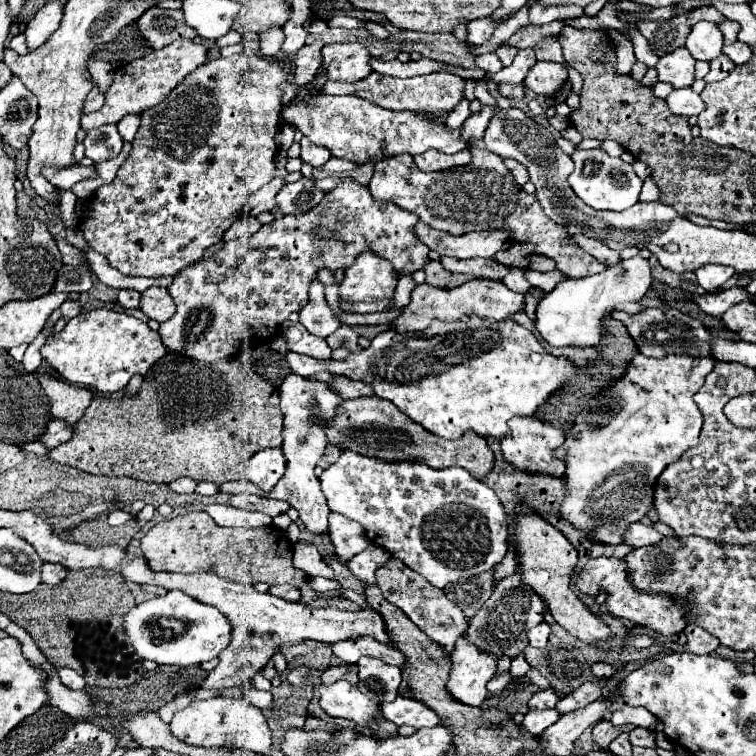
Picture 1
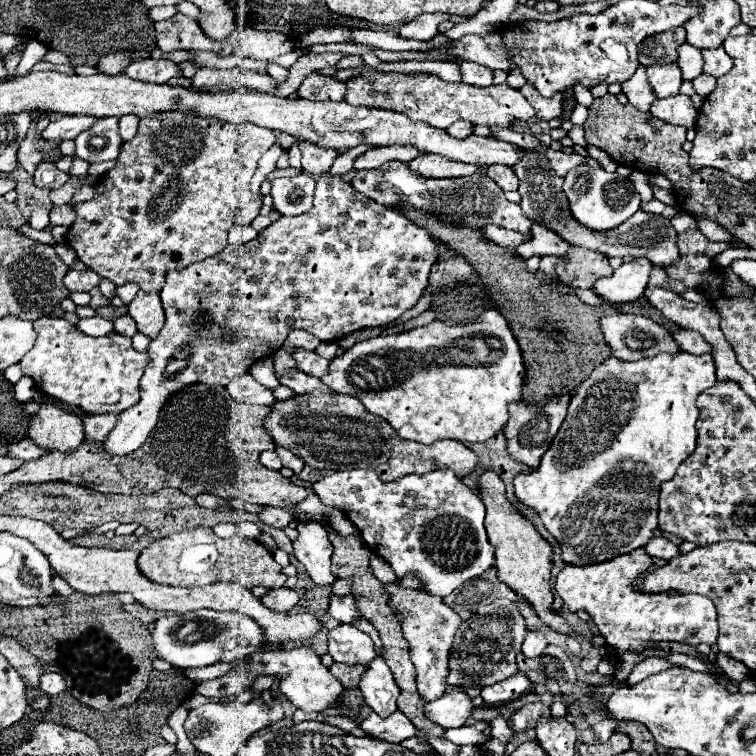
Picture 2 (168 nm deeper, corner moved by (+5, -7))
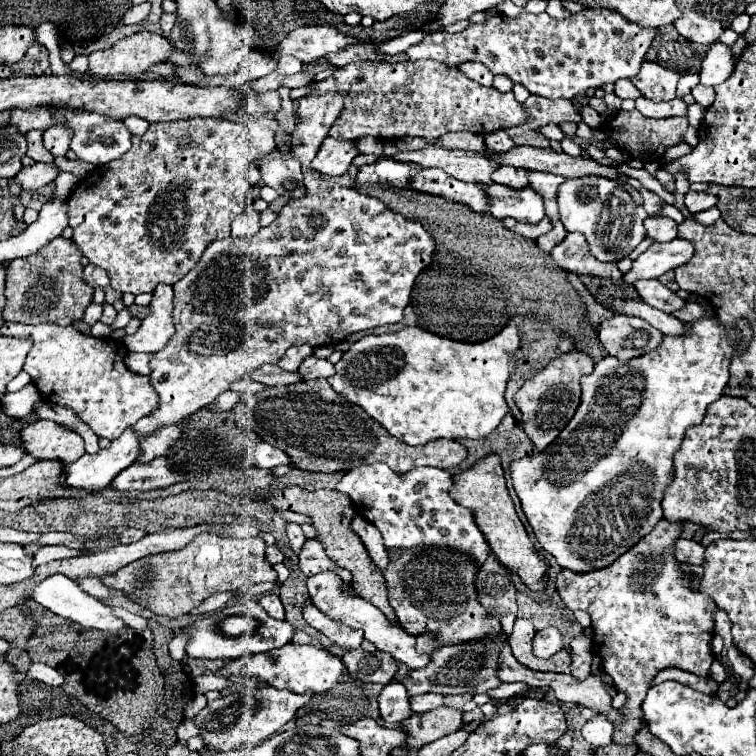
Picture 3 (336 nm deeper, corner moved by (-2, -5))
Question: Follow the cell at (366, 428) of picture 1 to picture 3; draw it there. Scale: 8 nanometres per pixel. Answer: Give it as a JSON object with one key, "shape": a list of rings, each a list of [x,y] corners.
{"shape":[[[325,378],[301,380],[289,386],[267,388],[257,394],[257,402],[253,402],[251,410],[253,410],[253,420],[249,428],[257,432],[265,442],[285,450],[297,468],[303,468],[309,472],[345,472],[373,462],[385,462],[397,474],[405,474],[419,466],[439,466],[443,470],[453,470],[469,456],[467,448],[457,440],[433,440],[425,446],[409,446],[401,442],[399,438],[391,436],[377,420],[373,420],[361,406],[345,402],[337,392],[333,392],[333,388]]]}

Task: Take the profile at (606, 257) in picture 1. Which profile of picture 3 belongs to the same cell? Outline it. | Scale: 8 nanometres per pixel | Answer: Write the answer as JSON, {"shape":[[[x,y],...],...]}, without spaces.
{"shape":[[[491,184],[489,188],[489,214],[501,214],[511,216],[519,222],[531,222],[537,224],[541,218],[545,218],[543,198],[533,188],[509,188],[501,184]]]}

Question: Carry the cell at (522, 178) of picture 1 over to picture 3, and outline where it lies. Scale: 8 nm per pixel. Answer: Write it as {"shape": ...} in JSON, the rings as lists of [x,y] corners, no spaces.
{"shape":[[[499,166],[493,174],[491,180],[495,184],[503,184],[509,188],[527,188],[529,186],[529,178],[527,172],[523,168],[513,168],[513,166]]]}

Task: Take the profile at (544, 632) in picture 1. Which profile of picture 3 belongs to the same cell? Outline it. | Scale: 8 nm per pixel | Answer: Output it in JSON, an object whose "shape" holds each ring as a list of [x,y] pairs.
{"shape":[[[545,628],[537,632],[533,638],[533,654],[539,658],[549,658],[561,648],[563,648],[563,640],[557,628]]]}

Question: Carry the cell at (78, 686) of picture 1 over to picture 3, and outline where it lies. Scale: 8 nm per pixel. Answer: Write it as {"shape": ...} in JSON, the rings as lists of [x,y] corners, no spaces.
{"shape":[[[31,664],[29,676],[43,682],[43,684],[47,684],[47,686],[61,686],[63,684],[63,676],[47,664]]]}

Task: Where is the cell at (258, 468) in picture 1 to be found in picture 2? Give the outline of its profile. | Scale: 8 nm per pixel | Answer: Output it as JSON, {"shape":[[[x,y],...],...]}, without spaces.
{"shape":[[[272,450],[272,452],[262,452],[260,454],[260,462],[270,468],[270,470],[280,470],[282,468],[282,460],[278,458],[278,454]]]}

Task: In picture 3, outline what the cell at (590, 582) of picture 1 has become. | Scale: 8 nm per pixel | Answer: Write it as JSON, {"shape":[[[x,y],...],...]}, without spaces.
{"shape":[[[661,520],[659,526],[655,526],[645,540],[641,540],[633,550],[627,550],[613,566],[577,574],[571,570],[561,570],[557,576],[557,592],[567,608],[571,610],[585,610],[591,614],[591,626],[595,630],[593,636],[593,652],[601,658],[603,672],[611,676],[617,690],[627,692],[627,702],[621,708],[621,712],[627,716],[627,722],[615,728],[613,742],[617,744],[633,744],[635,730],[641,728],[641,702],[649,690],[651,678],[663,670],[663,668],[681,668],[687,672],[693,672],[697,676],[707,676],[709,666],[713,664],[715,656],[709,648],[713,638],[713,614],[717,610],[717,604],[713,598],[697,592],[691,588],[691,576],[677,568],[677,560],[673,558],[673,542],[681,534],[681,524],[665,522]]]}

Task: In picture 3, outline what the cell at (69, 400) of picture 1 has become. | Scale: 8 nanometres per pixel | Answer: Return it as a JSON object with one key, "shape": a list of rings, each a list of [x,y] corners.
{"shape":[[[37,420],[21,432],[23,446],[37,460],[57,458],[65,464],[75,462],[85,454],[83,438],[73,430],[67,430],[49,420]]]}

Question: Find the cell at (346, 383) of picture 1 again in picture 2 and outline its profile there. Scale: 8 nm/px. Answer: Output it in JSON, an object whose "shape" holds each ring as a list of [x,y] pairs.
{"shape":[[[282,348],[272,354],[272,362],[274,362],[274,372],[276,372],[278,382],[288,386],[296,394],[306,394],[310,390],[332,392],[330,388],[322,386],[320,378],[312,378],[312,376],[306,376],[304,372],[300,372],[294,364],[294,358],[288,352],[282,352]]]}

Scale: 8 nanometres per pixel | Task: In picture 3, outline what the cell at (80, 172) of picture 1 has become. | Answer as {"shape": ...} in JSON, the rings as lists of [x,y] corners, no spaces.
{"shape":[[[31,130],[27,132],[27,156],[31,156],[35,162],[45,162],[45,164],[53,164],[53,154],[49,150],[45,150],[43,140],[41,140],[41,130]]]}

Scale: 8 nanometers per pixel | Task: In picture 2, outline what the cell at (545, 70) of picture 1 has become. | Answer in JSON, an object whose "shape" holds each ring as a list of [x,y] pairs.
{"shape":[[[524,84],[520,88],[522,96],[532,104],[532,108],[536,110],[536,116],[544,122],[552,120],[552,118],[558,118],[562,114],[562,94],[556,94],[552,98],[544,98],[540,96],[538,90],[534,90],[530,84]]]}

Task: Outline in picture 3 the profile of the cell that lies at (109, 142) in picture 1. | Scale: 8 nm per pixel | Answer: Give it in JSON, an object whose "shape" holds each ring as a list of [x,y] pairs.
{"shape":[[[51,108],[51,112],[57,120],[65,120],[73,128],[75,136],[71,140],[71,150],[77,154],[77,158],[81,158],[85,162],[103,166],[111,160],[121,158],[131,148],[131,132],[127,126],[123,126],[123,122],[105,118],[99,114],[91,114],[91,112],[75,112],[69,108]]]}

